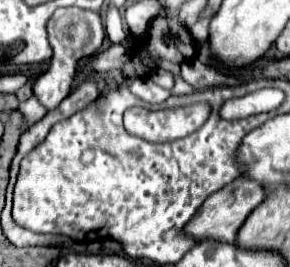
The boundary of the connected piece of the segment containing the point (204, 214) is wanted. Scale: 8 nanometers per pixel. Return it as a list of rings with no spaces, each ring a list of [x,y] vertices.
[[[235,178],[229,182],[229,186],[223,186],[215,194],[211,194],[201,208],[195,212],[195,216],[189,220],[189,226],[185,228],[185,234],[193,234],[195,242],[201,242],[201,238],[217,238],[217,242],[235,242],[237,230],[249,216],[249,212],[261,204],[265,198],[265,190],[259,182],[251,178]]]

